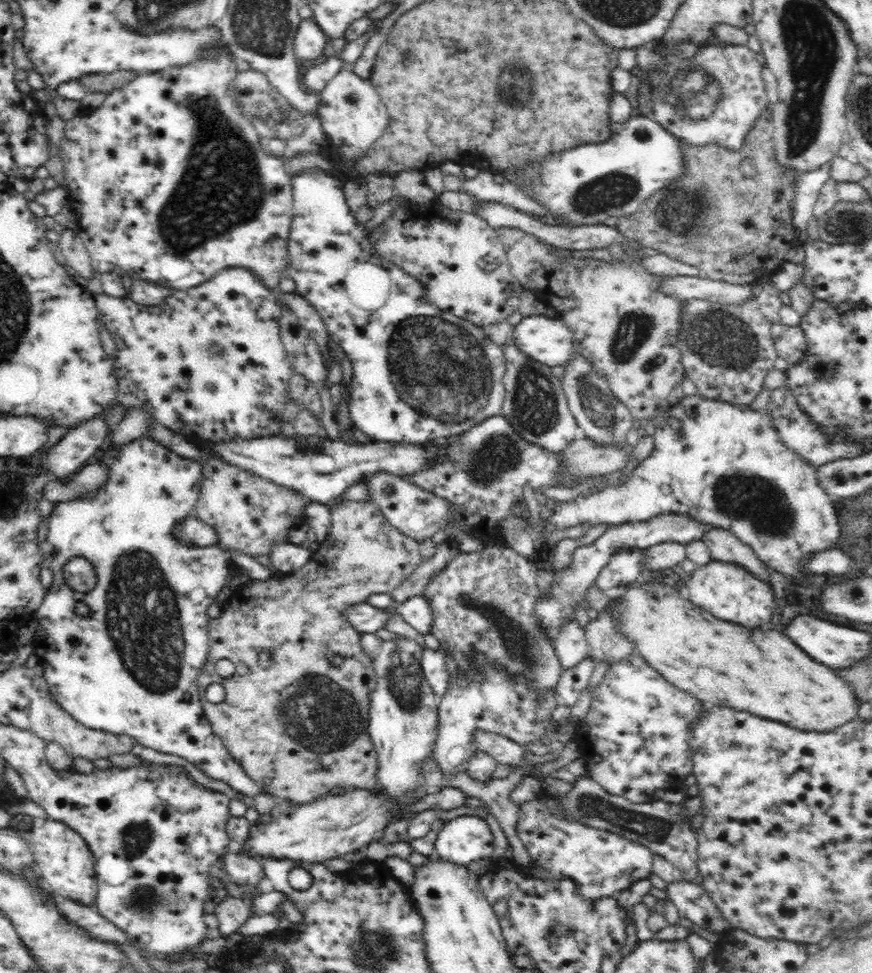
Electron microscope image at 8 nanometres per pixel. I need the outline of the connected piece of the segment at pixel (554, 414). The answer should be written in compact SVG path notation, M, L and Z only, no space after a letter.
M514 343L503 348L506 372L503 376L505 400L501 414L528 444L548 452L561 452L581 434L574 415L568 407L561 378L552 373L552 367L522 353Z

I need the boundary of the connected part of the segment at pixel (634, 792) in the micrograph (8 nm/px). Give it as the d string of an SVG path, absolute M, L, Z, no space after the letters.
M638 653L611 663L604 680L591 693L591 705L576 724L575 742L580 747L580 760L586 764L589 777L610 794L620 795L634 804L655 800L654 792L660 788L672 789L678 780L693 772L693 753L689 746L690 724L702 712L701 700L689 692L678 690L666 682Z

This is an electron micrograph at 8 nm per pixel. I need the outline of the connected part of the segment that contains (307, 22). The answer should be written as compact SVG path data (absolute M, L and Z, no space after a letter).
M310 18L301 19L294 35L293 47L298 60L315 60L323 53L327 36Z

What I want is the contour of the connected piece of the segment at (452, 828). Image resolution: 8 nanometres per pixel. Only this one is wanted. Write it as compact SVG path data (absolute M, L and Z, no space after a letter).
M462 815L444 823L434 850L441 858L466 867L474 860L491 858L494 836L483 818Z

